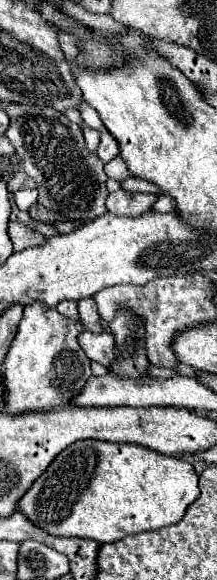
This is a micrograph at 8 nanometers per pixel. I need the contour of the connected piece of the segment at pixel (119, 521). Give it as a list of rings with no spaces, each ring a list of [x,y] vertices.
[[[79,441],[63,449],[45,473],[29,487],[19,505],[27,519],[43,531],[59,537],[85,537],[97,543],[119,541],[143,531],[155,531],[185,515],[187,507],[199,497],[197,473],[193,465],[175,455],[151,453],[141,445],[111,445],[107,441]]]

